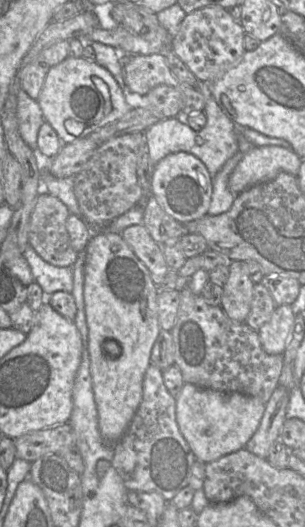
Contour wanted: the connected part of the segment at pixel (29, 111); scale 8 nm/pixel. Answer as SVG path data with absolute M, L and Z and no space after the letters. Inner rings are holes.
M18 81L17 86L17 109L16 109L16 116L18 121L18 128L20 136L22 137L23 141L32 149L38 149L38 133L39 129L42 124L45 122L42 110L37 103L36 100L32 99L20 86Z

